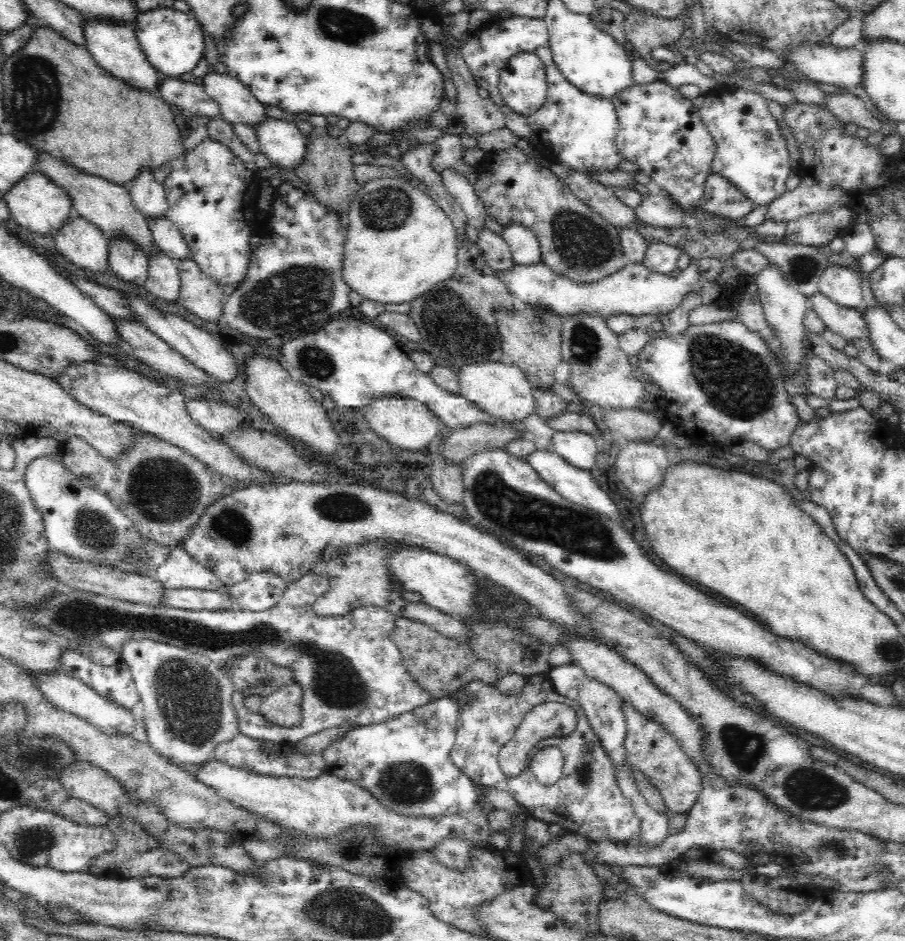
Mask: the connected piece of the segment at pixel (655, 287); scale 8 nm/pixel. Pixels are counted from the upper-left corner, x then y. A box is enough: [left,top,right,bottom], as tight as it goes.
[496,260,702,320]

